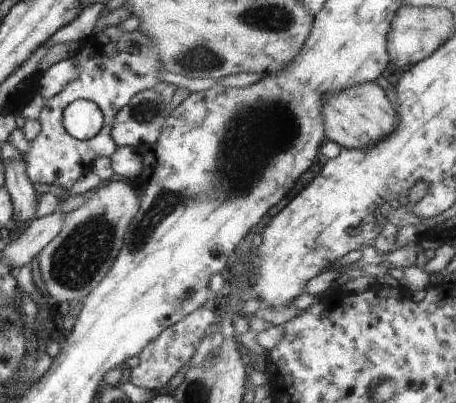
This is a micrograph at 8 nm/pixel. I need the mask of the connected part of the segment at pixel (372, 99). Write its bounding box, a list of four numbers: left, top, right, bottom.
[322,83,397,150]

